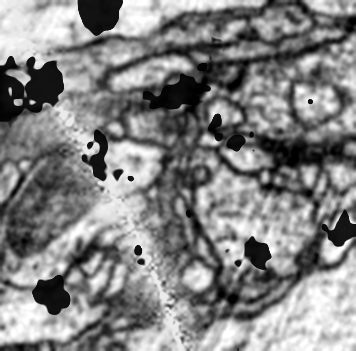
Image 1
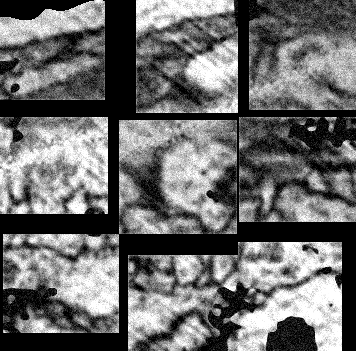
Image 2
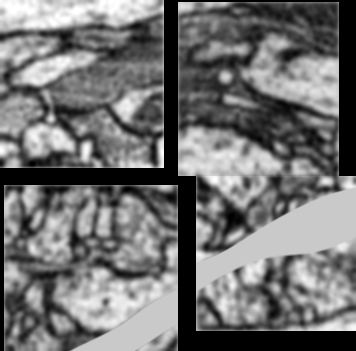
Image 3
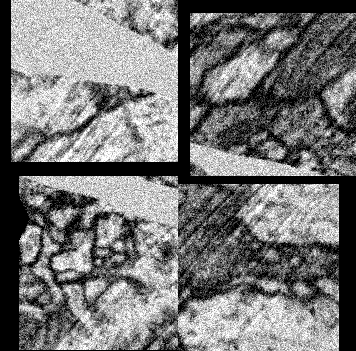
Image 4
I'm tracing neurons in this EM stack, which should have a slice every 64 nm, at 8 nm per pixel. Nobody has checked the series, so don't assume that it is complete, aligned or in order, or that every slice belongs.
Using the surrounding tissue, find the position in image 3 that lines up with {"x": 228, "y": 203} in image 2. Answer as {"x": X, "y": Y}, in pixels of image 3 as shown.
{"x": 246, "y": 182}

